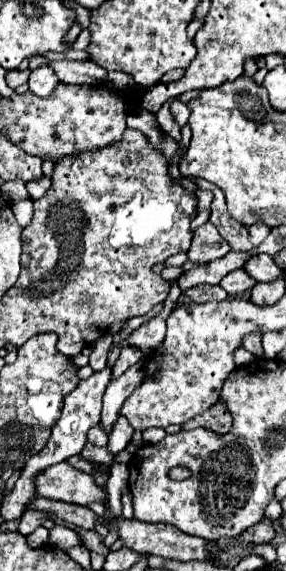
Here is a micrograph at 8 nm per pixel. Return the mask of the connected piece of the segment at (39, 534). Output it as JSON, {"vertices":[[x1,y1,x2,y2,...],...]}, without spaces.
{"vertices":[[40,526,32,534,26,537,27,543,31,548,40,548,48,544,49,530]]}

